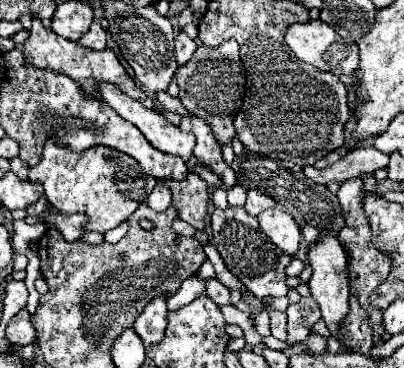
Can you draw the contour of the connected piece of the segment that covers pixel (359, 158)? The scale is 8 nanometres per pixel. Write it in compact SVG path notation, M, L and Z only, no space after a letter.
M362 147L356 151L350 151L348 155L344 155L338 163L326 167L326 169L316 169L312 165L304 167L304 173L320 185L328 185L330 181L346 181L358 175L366 175L366 173L374 173L380 167L388 165L388 155L376 151L374 147Z

